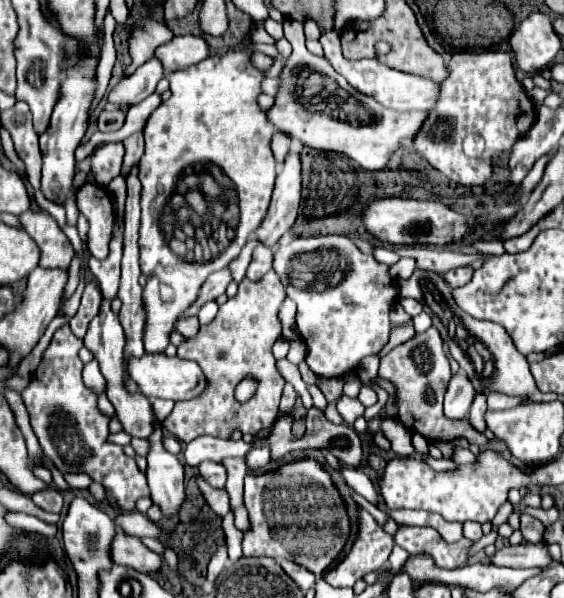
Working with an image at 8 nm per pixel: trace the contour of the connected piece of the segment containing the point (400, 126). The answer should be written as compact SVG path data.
M286 18L284 20L284 36L292 44L292 54L288 56L288 60L282 68L280 88L278 88L278 94L274 96L274 106L266 110L266 118L270 118L270 124L274 124L278 132L284 132L286 136L300 140L308 148L344 154L344 156L352 158L354 162L358 162L366 170L384 168L388 162L388 156L400 144L400 140L412 138L418 132L418 128L422 126L422 122L426 118L426 112L388 110L388 108L380 106L374 98L364 96L358 90L354 90L342 76L338 76L338 72L326 62L326 58L314 56L308 52L306 44L304 44L306 38L304 38L304 30L302 30L302 22Z

